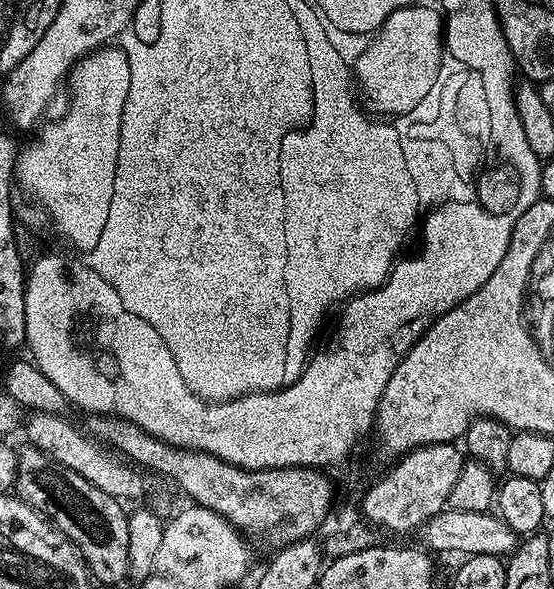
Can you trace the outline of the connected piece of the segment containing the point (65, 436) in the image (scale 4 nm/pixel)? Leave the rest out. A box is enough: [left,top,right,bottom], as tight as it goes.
[24,413,152,499]

